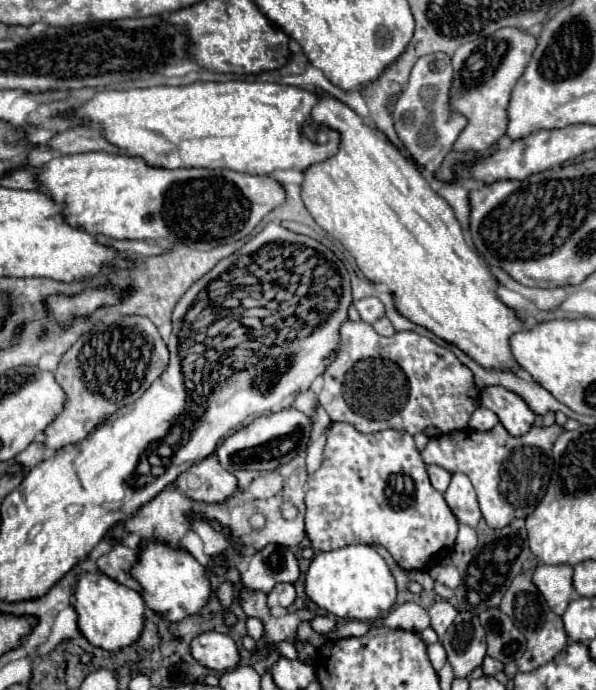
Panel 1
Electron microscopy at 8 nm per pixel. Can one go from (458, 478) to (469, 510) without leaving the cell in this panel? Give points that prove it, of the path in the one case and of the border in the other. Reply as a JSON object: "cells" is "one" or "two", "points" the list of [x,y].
{"cells":"one","points":[[465,491],[468,498]]}

